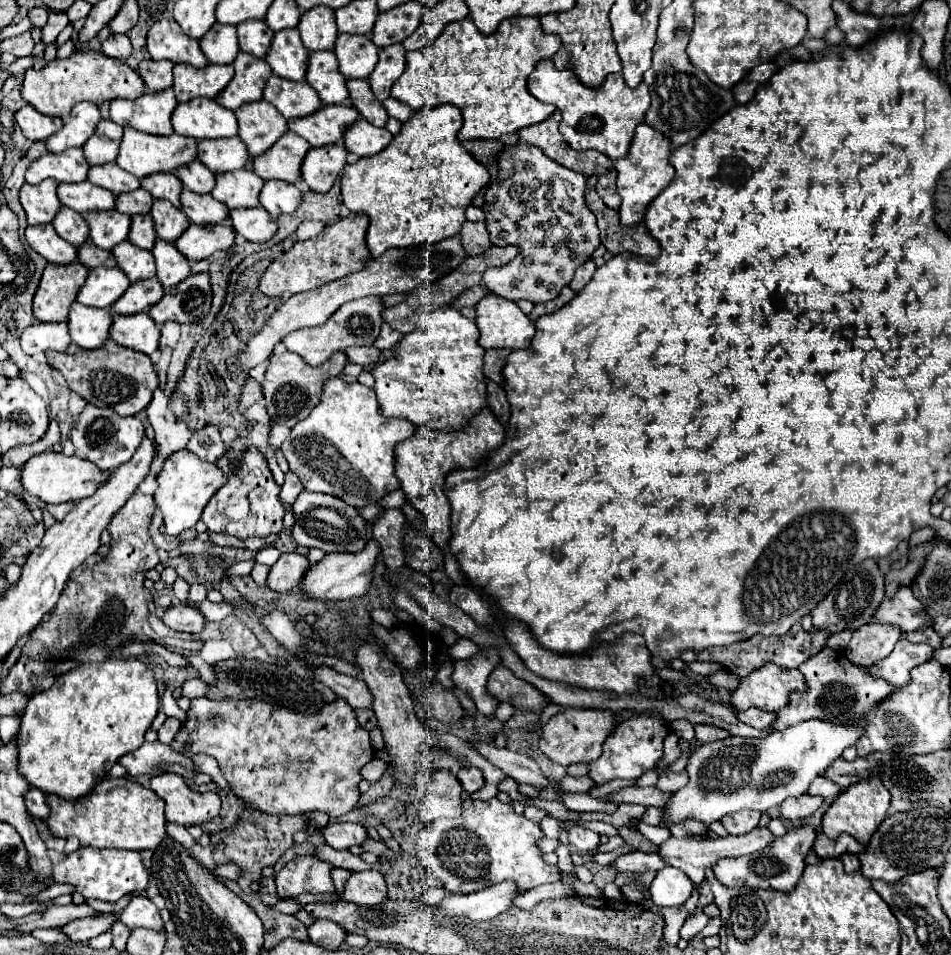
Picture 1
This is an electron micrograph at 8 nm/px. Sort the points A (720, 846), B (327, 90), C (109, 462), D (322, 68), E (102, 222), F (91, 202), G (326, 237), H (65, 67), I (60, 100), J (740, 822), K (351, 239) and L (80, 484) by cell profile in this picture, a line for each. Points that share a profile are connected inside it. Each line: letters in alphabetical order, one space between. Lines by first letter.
A
B D
C
E
F
G K
H I
J
L

